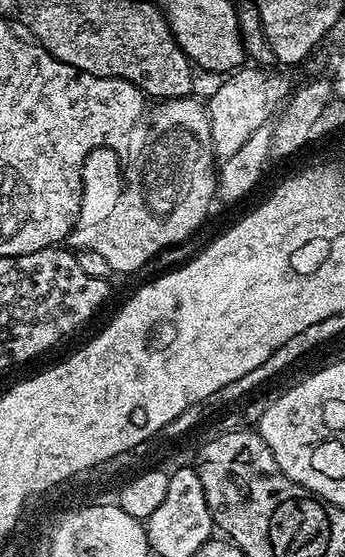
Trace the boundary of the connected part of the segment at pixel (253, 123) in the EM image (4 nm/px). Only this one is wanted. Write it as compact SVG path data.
M242 67L228 74L222 80L225 82L207 100L214 158L224 159L234 155L255 131L269 121L269 116L273 117L278 112L279 106L290 96L291 86L287 78L268 73L269 69L265 67L253 68Z

